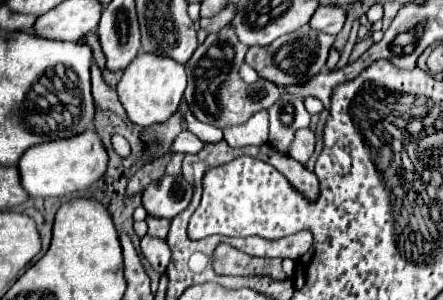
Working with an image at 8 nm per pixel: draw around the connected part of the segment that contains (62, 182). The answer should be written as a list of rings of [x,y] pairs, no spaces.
[[[92,129],[72,139],[34,145],[28,151],[24,151],[24,155],[18,161],[22,187],[34,199],[36,197],[64,197],[76,191],[84,191],[104,175],[106,165],[108,165],[106,149],[100,137]]]

